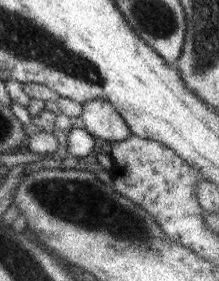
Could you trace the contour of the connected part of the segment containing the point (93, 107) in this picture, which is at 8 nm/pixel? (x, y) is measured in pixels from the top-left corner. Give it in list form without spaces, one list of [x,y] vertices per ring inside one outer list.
[[[90,99],[82,104],[80,115],[85,131],[111,143],[129,137],[130,131],[117,110],[102,99]]]

